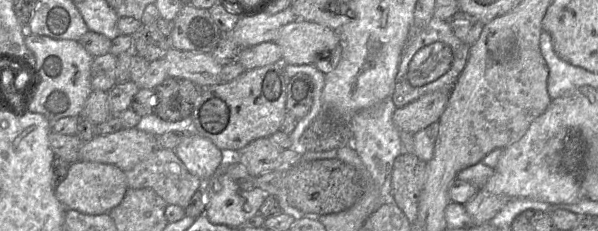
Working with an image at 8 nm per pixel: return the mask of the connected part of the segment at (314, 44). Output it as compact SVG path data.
M296 19L281 28L275 42L281 49L283 64L306 65L314 64L321 55L321 59L328 57L328 52L334 50L340 44L340 36L338 32L326 26Z

